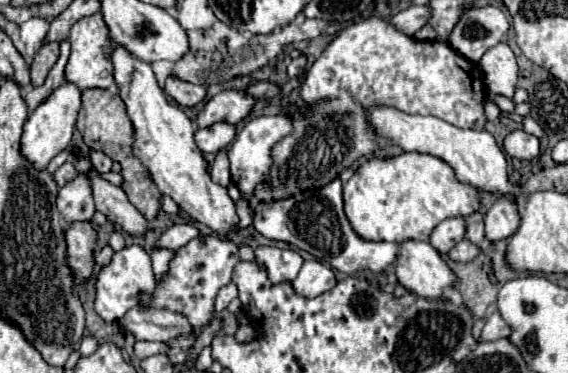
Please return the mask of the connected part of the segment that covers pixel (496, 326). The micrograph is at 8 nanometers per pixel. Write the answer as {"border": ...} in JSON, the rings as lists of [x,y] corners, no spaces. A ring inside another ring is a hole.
{"border":[[[494,311],[486,319],[486,325],[482,329],[482,341],[496,341],[496,339],[502,339],[508,335],[510,335],[510,325],[506,325],[506,321],[502,321],[502,315],[498,311]]]}

